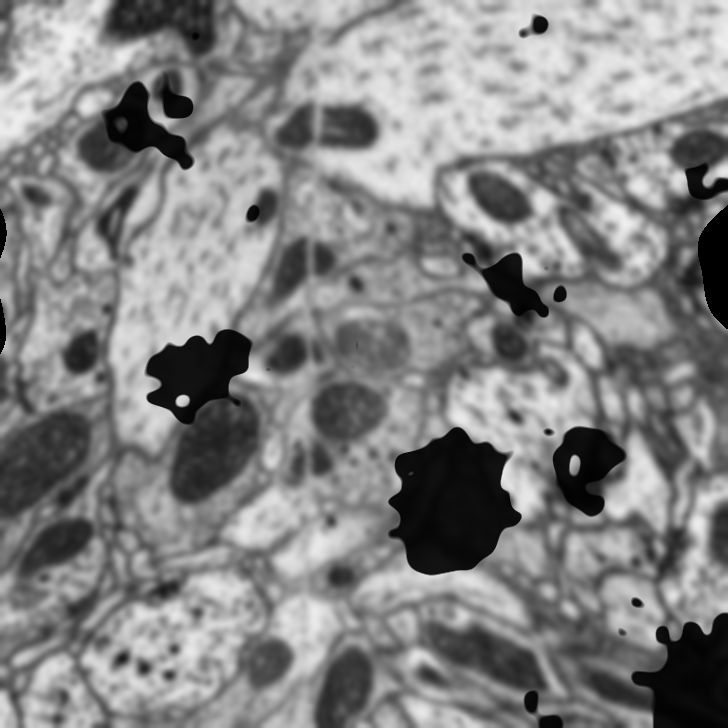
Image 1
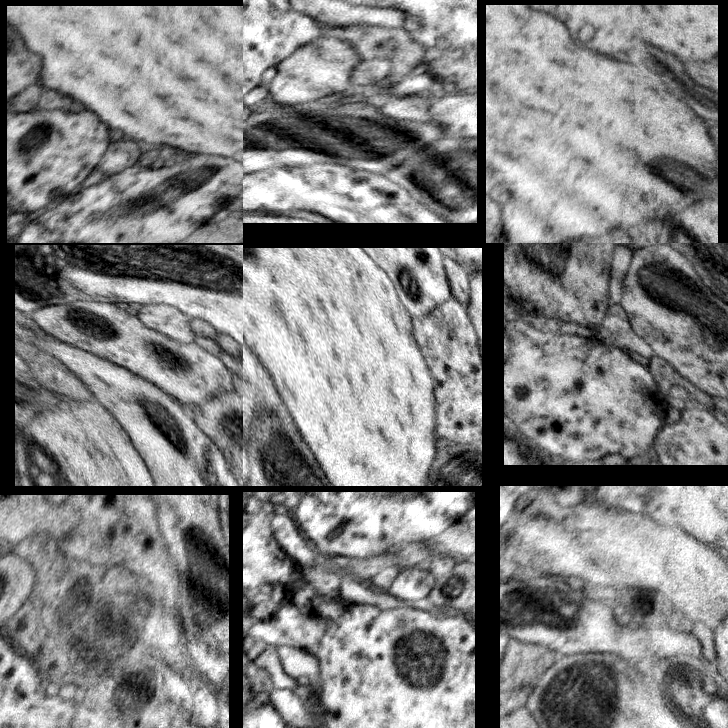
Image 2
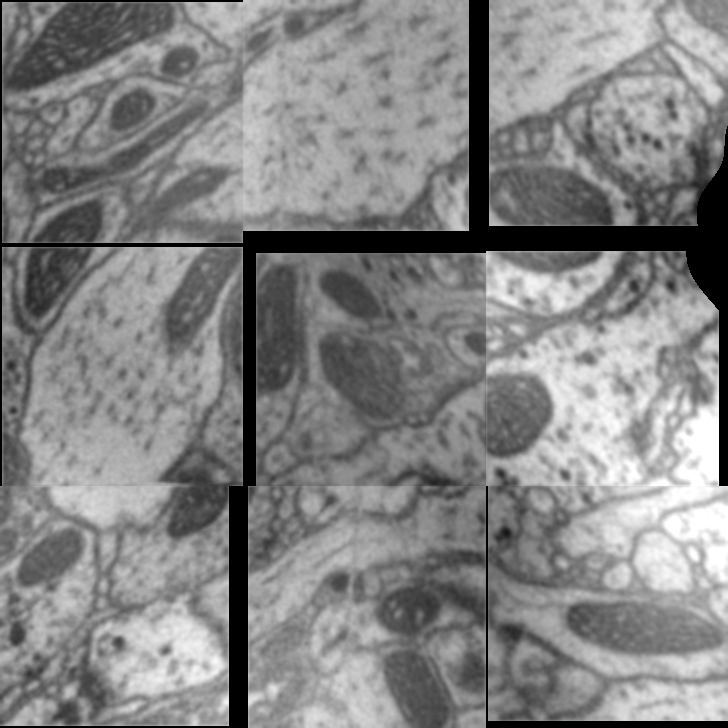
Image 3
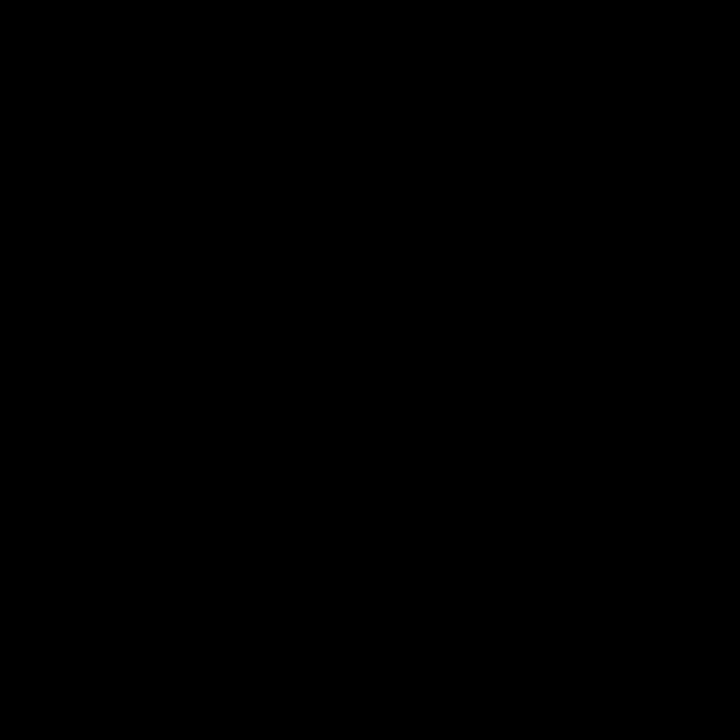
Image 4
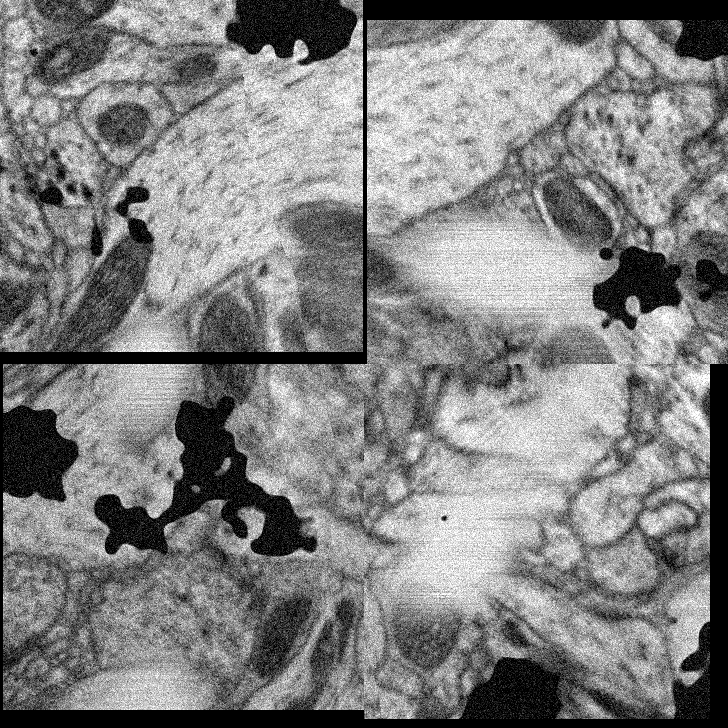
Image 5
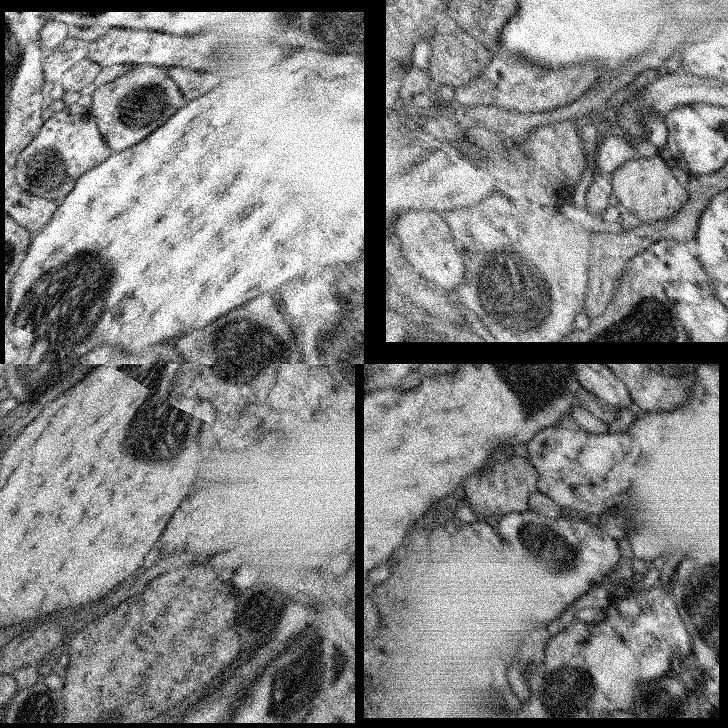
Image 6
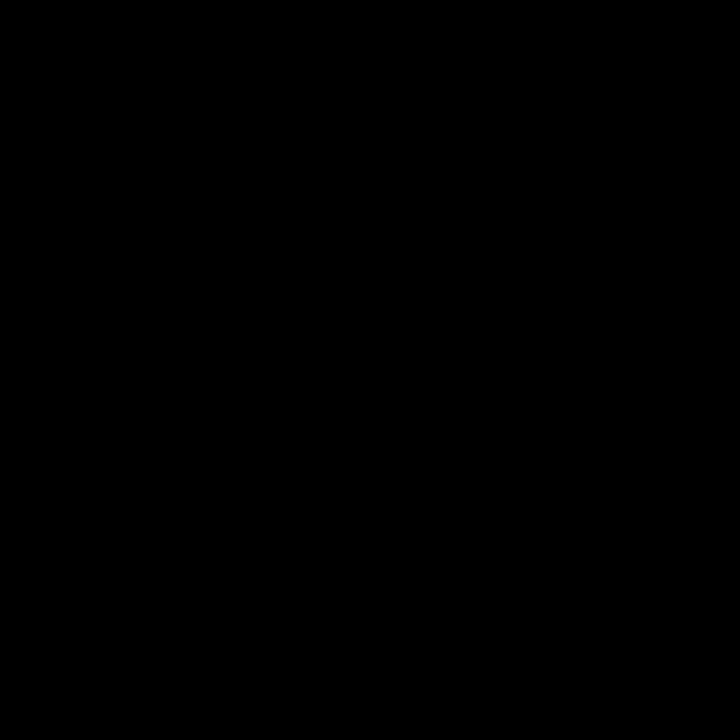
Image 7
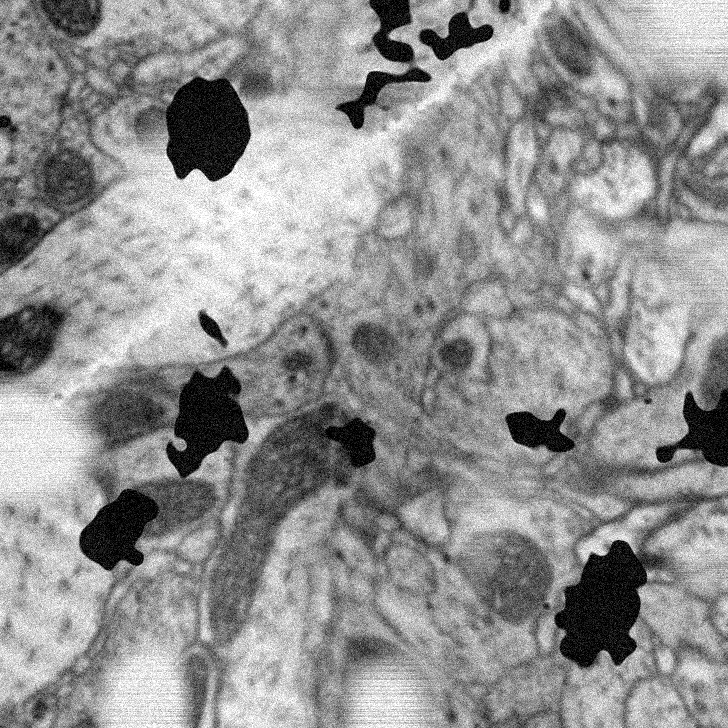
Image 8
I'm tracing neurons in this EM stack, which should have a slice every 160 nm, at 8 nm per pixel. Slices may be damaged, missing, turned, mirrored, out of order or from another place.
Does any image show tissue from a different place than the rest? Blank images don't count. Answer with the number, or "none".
none

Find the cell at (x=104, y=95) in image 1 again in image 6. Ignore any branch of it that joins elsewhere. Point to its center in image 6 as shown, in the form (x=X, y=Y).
(x=69, y=144)

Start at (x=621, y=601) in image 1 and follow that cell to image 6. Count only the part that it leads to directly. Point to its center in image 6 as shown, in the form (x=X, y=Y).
(x=649, y=188)

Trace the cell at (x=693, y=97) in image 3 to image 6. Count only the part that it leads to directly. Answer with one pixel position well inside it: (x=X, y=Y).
(x=635, y=474)

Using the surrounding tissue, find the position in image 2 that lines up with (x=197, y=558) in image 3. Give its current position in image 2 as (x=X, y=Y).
(x=558, y=313)

